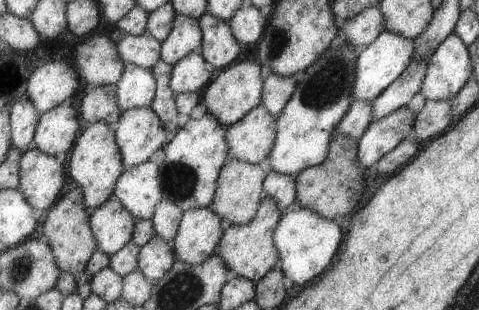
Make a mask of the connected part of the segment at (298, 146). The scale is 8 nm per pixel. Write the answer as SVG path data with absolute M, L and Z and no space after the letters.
M345 33L338 35L329 50L325 51L317 62L313 63L309 69L297 73L297 87L293 97L285 106L283 113L277 118L277 141L268 159L273 165L273 170L287 175L298 176L305 169L321 165L327 161L329 151L331 151L331 141L333 141L334 131L338 129L339 123L345 119L347 111L353 105L353 85L357 81L357 59L363 53L363 47L355 47Z

